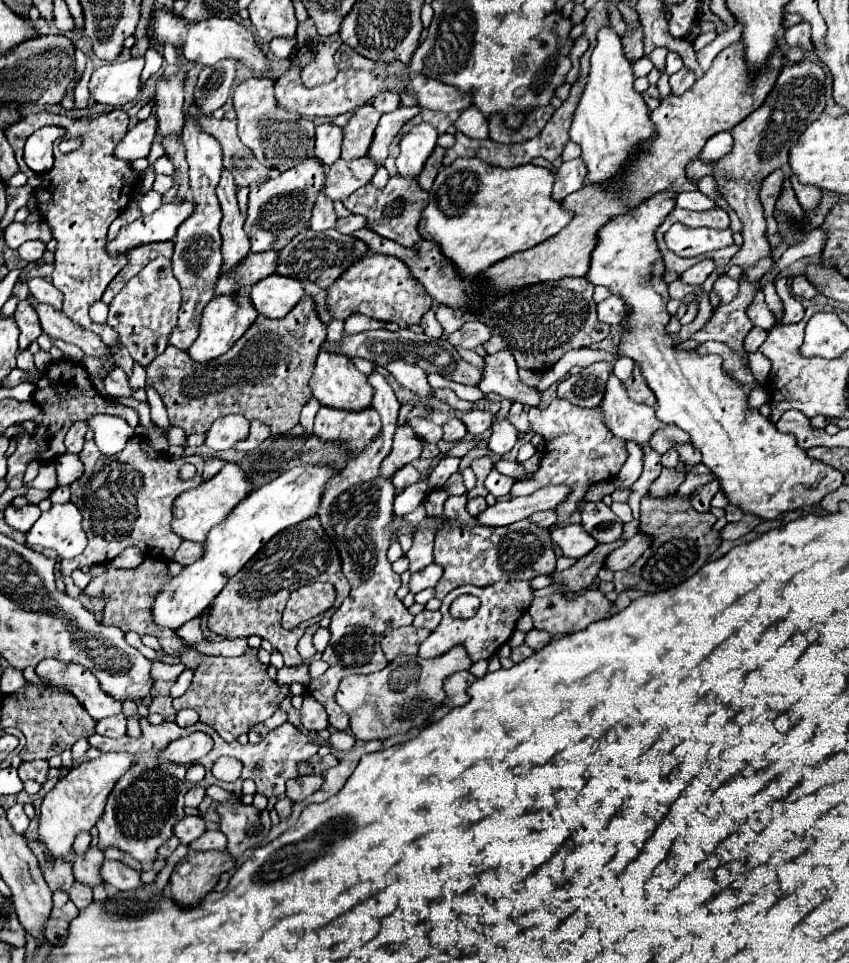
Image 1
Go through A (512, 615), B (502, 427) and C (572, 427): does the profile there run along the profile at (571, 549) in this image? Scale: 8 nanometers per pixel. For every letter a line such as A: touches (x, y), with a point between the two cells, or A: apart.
A: apart
B: apart
C: touches (557, 526)

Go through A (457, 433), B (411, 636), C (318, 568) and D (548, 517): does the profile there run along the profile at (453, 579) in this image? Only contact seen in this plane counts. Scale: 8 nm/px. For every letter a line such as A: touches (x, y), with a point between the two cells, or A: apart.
A: apart
B: apart
C: apart
D: touches (537, 524)

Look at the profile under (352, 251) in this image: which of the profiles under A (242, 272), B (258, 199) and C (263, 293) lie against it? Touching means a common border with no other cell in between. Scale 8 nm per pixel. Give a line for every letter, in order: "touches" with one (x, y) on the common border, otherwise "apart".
A: touches (278, 262)
B: touches (292, 239)
C: touches (289, 276)

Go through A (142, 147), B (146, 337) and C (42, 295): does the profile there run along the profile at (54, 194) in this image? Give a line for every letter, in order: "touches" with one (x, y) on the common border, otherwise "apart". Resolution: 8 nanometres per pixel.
A: touches (116, 147)
B: touches (115, 331)
C: touches (61, 293)

